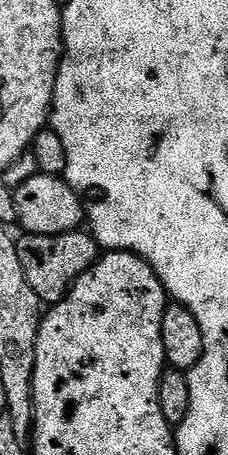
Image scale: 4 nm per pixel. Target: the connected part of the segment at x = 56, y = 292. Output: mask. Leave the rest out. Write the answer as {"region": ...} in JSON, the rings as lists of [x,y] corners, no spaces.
{"region":[[[78,228],[66,234],[26,234],[17,238],[19,264],[23,264],[23,276],[27,276],[27,284],[39,296],[42,303],[56,304],[69,293],[69,290],[84,274],[95,265],[99,257],[99,247],[92,234]]]}

